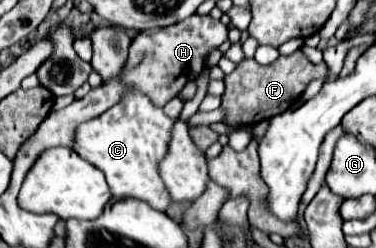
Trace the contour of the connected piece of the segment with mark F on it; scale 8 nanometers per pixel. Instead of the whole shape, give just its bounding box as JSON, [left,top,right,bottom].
[223,51,327,125]

